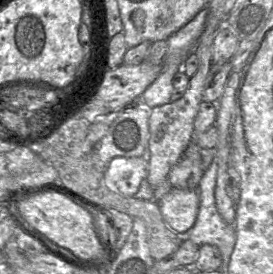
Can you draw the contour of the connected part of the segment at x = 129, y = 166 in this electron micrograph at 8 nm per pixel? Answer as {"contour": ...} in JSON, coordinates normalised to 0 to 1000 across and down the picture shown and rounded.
{"contour":[[[421,573],[385,609],[385,661],[399,686],[418,686],[432,704],[487,719],[509,690],[516,664],[538,650],[542,599],[535,573]]]}

